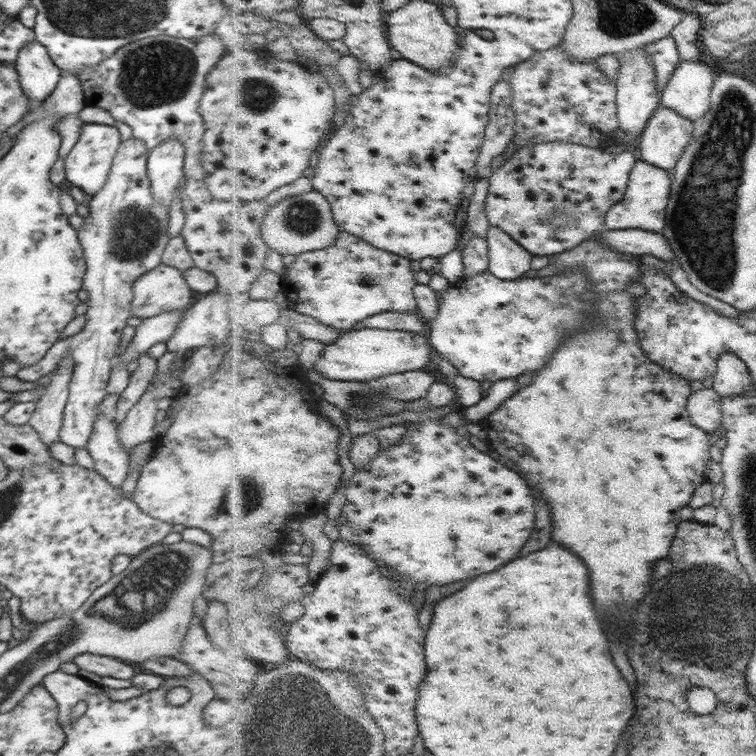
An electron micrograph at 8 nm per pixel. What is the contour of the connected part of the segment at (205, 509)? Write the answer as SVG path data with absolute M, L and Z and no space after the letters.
M256 343L238 344L212 358L208 375L203 382L192 386L184 385L173 397L174 413L168 414L172 423L166 433L156 439L155 452L141 469L134 495L130 498L146 514L168 524L182 524L185 528L201 528L207 532L209 544L215 557L271 557L271 549L276 548L277 537L288 531L287 524L292 518L304 515L306 518L323 512L334 492L338 492L344 476L344 466L340 462L340 428L330 418L324 418L318 410L320 400L314 394L315 385L308 378L305 369L299 366L295 370L276 366L267 350Z

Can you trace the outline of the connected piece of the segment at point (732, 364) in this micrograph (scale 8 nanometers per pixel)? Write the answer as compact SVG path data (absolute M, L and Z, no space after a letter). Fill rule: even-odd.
M726 352L718 363L718 372L715 372L712 388L721 398L726 396L748 396L754 392L754 381L749 368L732 352Z

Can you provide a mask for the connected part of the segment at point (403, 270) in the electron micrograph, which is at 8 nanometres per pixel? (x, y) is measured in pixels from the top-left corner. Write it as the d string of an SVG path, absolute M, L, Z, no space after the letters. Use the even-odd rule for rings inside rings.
M342 231L338 242L330 248L310 251L297 256L297 260L288 267L285 274L284 291L289 294L291 308L306 315L314 316L324 324L340 331L348 332L358 322L367 321L372 316L386 311L408 313L419 312L419 303L415 294L415 271L412 270L412 259L397 253L378 248L361 236Z

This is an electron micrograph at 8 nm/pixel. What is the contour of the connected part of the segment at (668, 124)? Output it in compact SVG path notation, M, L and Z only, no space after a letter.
M662 104L656 115L650 119L649 127L640 140L642 158L645 162L664 168L671 176L676 171L677 164L684 155L685 148L693 140L694 122L681 113L674 112L674 108L668 108Z

